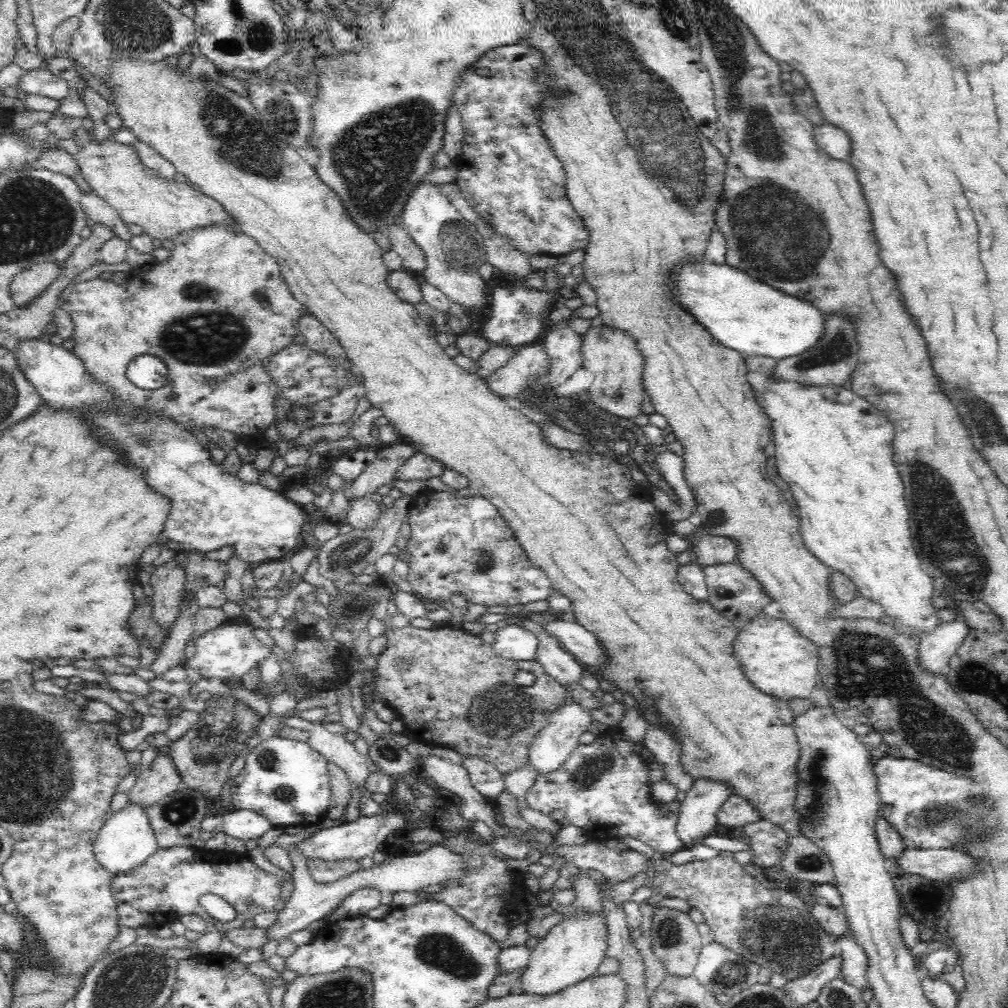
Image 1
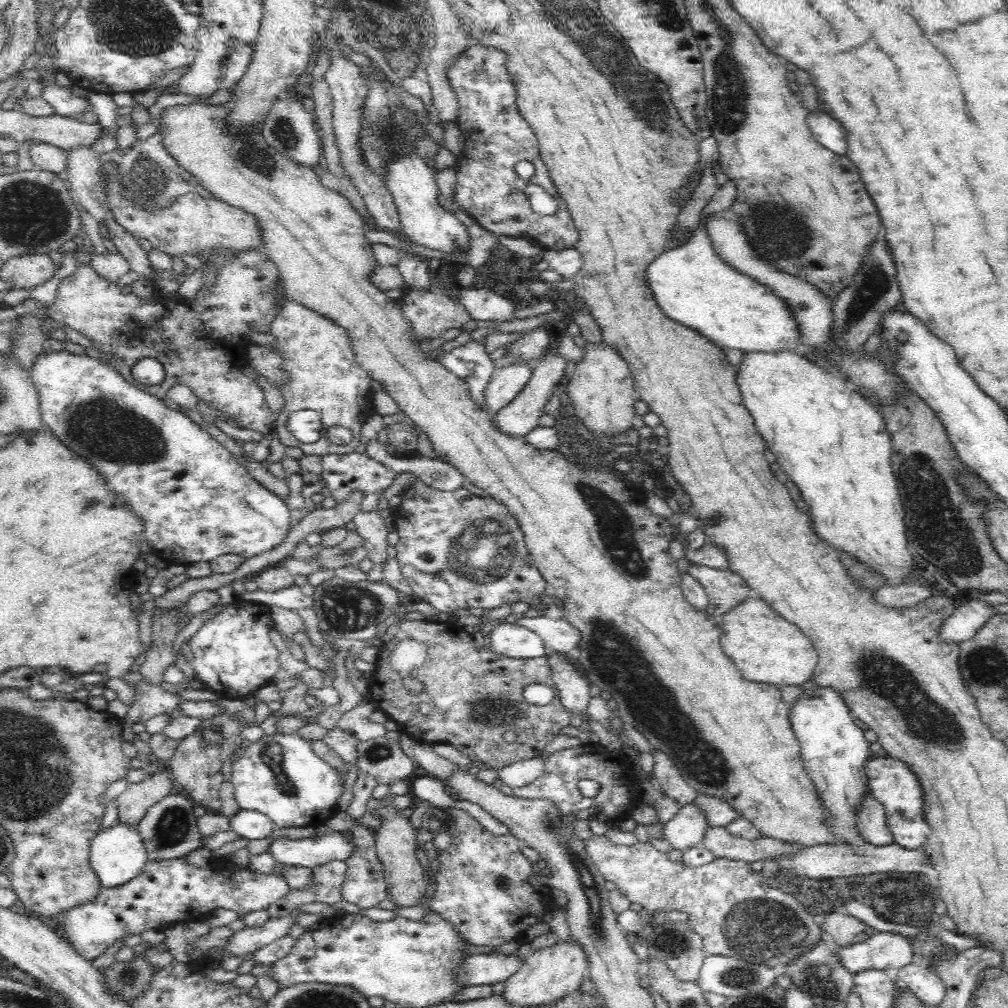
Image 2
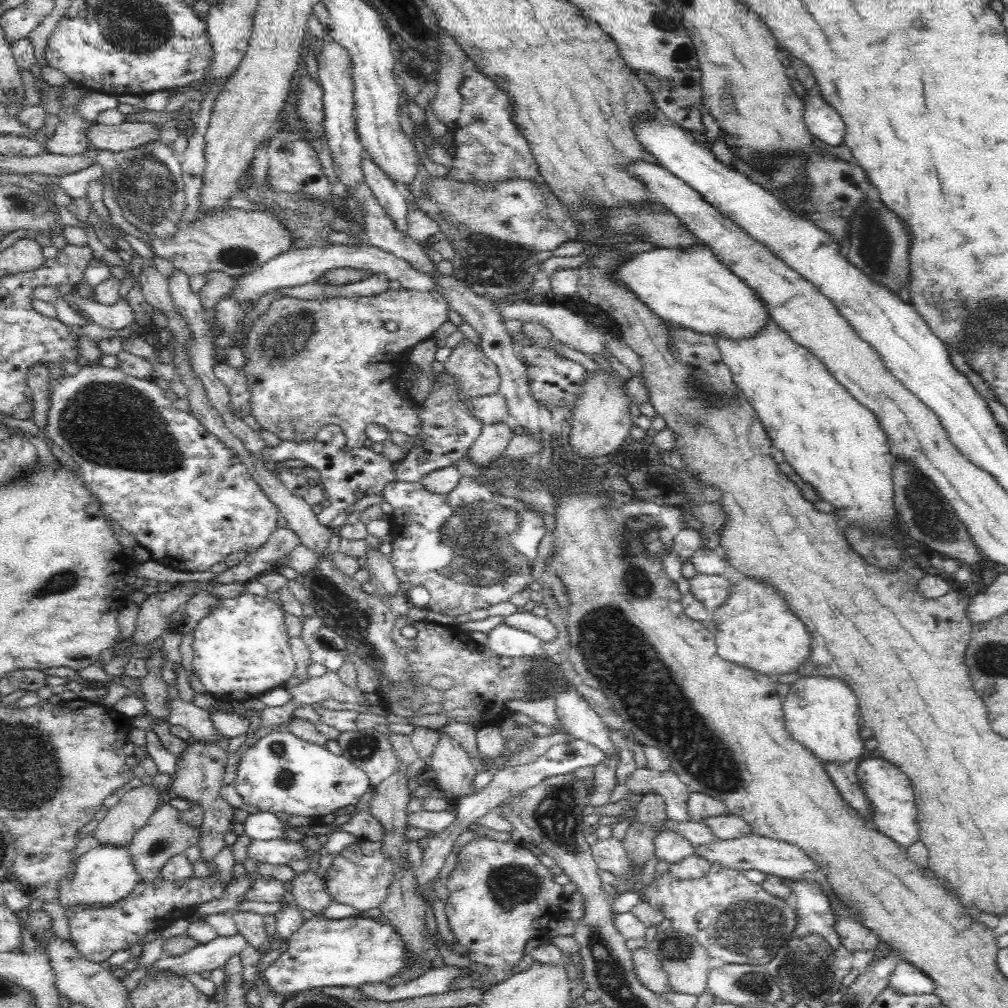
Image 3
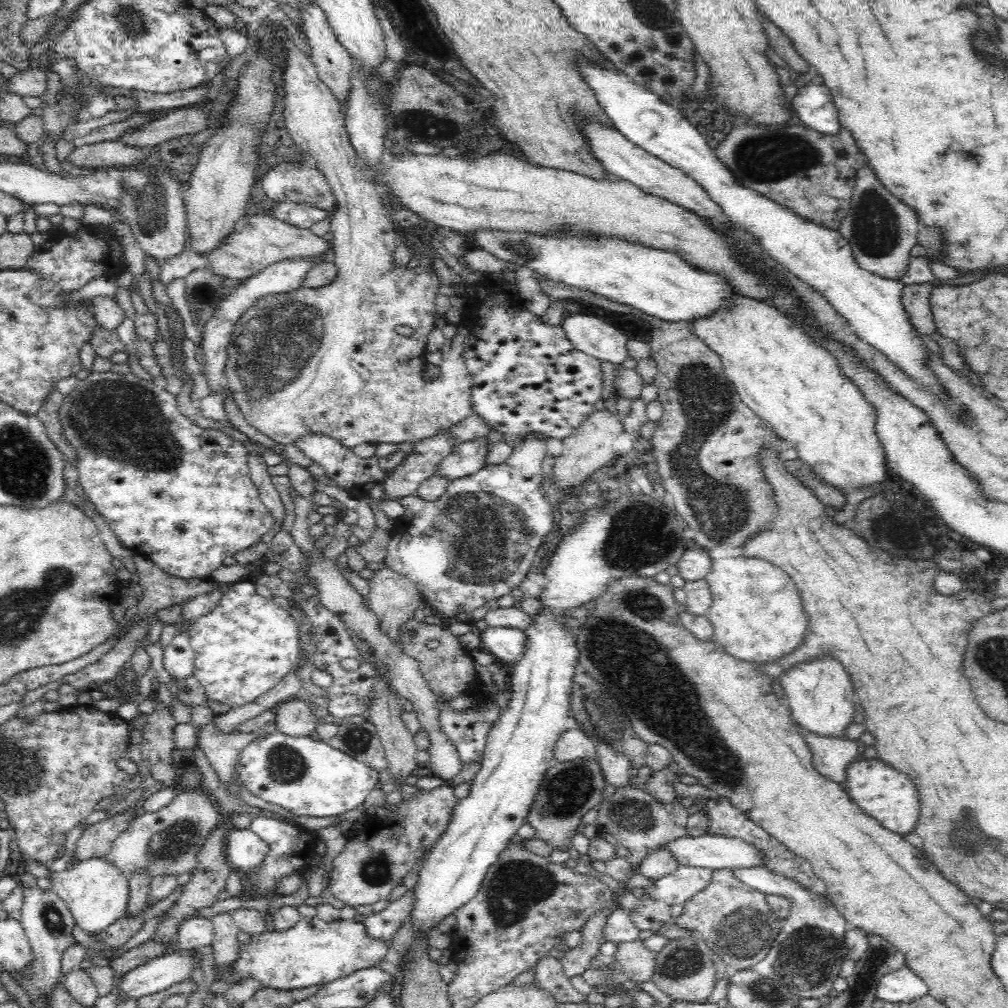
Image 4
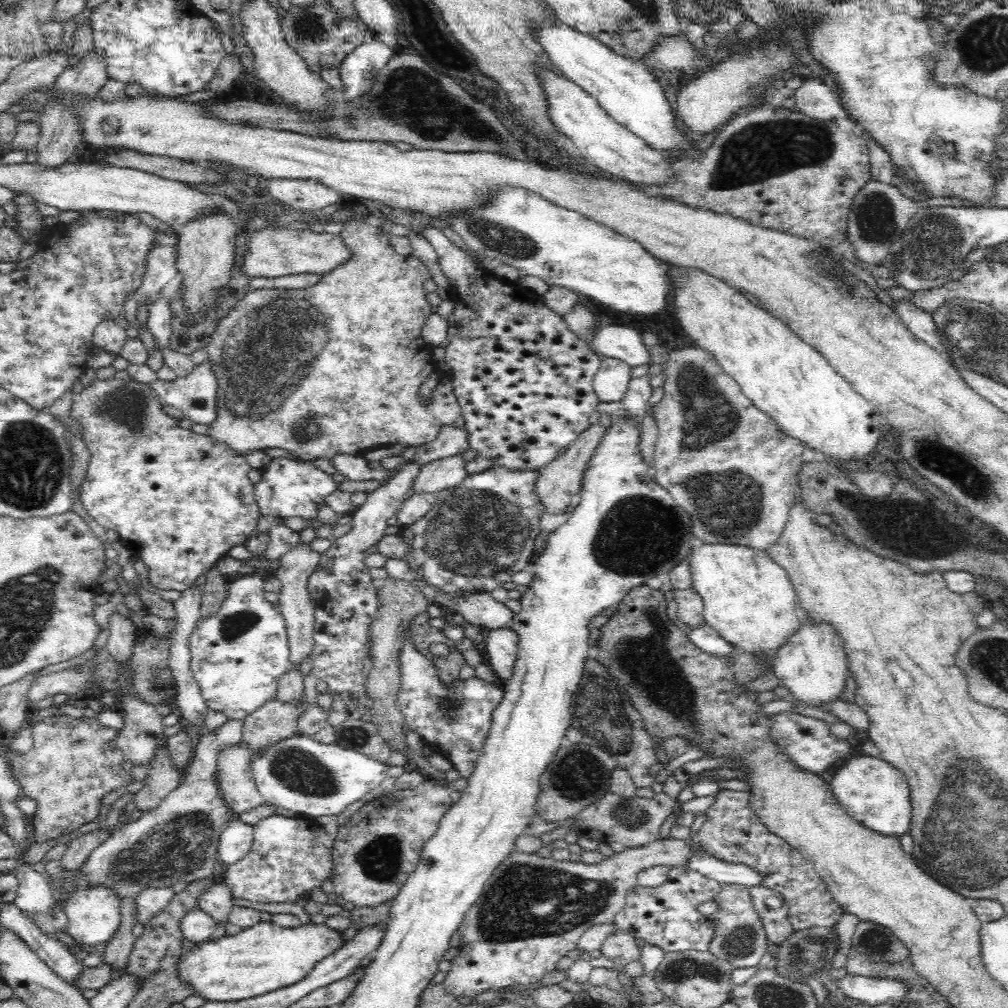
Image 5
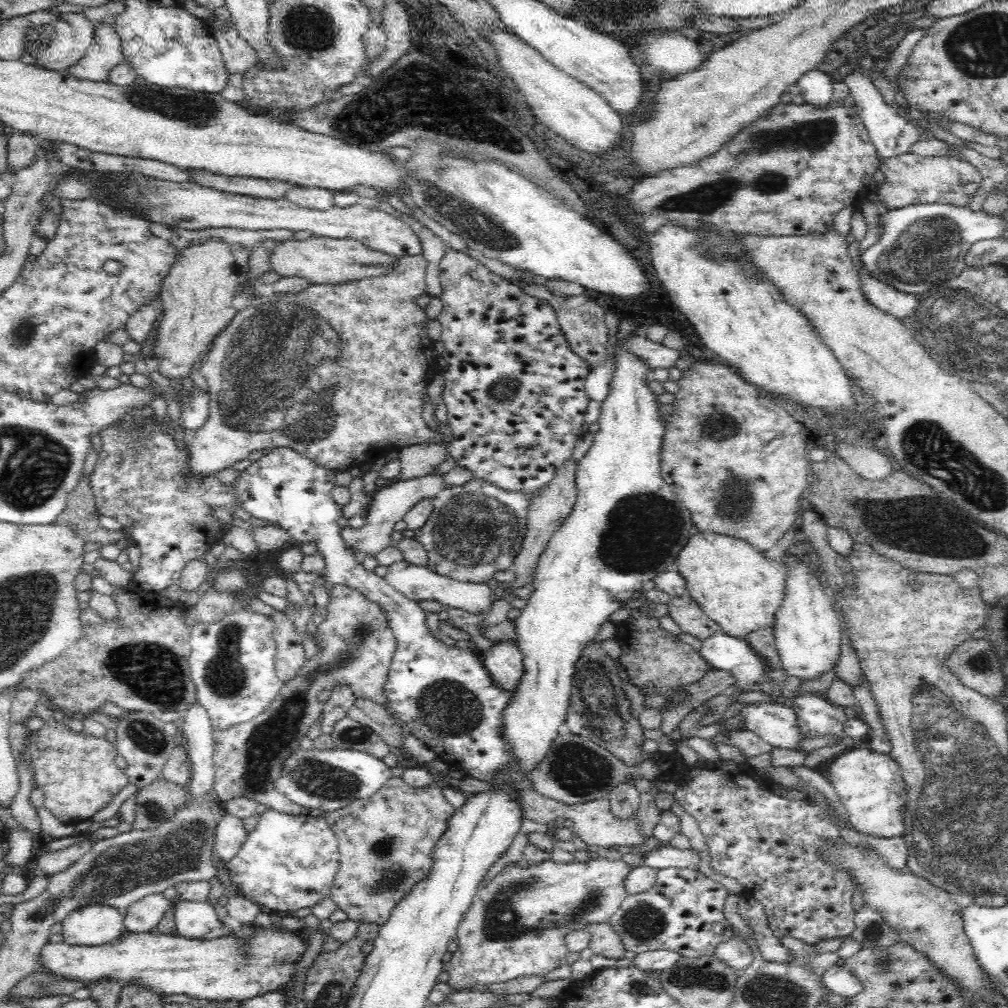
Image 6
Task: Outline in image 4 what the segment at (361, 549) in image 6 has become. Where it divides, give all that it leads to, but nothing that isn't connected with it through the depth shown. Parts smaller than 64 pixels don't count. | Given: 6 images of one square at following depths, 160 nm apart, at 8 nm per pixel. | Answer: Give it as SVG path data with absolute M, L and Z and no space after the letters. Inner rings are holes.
M484 438L456 445L456 448L452 448L452 454L448 454L436 466L434 476L451 483L484 468L484 458L489 447L486 440Z

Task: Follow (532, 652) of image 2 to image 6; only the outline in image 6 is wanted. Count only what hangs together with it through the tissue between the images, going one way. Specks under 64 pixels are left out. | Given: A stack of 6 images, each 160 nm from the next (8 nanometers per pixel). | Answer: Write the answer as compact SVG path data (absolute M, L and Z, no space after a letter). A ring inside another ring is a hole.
M498 642L492 645L484 653L482 664L498 688L511 697L518 694L516 688L520 686L525 669L522 653L513 642Z

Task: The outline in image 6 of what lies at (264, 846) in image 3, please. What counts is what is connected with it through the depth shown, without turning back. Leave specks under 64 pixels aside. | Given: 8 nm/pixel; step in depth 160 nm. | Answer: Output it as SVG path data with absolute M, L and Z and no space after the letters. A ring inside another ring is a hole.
M224 813L216 825L213 844L215 857L225 863L232 860L246 840L247 833L242 820L233 814Z

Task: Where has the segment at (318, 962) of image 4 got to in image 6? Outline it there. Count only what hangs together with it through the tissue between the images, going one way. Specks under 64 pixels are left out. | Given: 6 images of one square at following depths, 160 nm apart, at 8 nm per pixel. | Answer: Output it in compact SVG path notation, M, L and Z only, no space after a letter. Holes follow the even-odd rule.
M257 927L257 936L248 943L228 937L214 940L186 939L171 934L144 932L128 934L100 946L72 946L66 942L48 942L40 950L37 964L39 968L56 978L70 982L79 982L81 986L96 986L107 980L117 982L120 986L137 986L153 994L167 997L169 994L186 994L196 1000L242 1000L246 1001L268 992L280 990L294 977L294 964L302 958L306 944L285 930L272 928L266 930Z

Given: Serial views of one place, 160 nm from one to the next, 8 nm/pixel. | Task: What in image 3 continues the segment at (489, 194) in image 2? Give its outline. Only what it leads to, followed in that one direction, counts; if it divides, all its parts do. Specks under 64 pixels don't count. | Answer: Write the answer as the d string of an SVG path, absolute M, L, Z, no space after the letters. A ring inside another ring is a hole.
M472 69L468 78L460 86L462 102L456 119L453 143L456 154L453 156L448 175L457 180L480 180L481 182L509 181L512 178L525 178L533 182L544 182L539 176L538 165L534 160L527 140L513 127L509 116L511 104L505 92L498 90L489 78Z

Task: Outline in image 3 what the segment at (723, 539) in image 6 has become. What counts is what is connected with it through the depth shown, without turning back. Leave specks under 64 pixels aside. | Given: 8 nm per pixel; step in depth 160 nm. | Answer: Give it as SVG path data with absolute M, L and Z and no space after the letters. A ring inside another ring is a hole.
M742 573L736 582L729 582L727 597L722 604L710 613L715 624L715 642L717 653L730 663L739 667L754 668L756 671L769 675L782 675L794 672L800 665L806 664L810 648L810 635L802 619L790 611L788 599L780 593L780 589L766 579L754 579L748 573Z

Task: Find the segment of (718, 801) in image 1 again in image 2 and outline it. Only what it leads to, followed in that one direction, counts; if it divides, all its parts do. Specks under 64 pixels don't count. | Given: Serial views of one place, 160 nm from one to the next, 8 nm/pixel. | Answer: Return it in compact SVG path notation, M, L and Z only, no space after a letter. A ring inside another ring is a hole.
M688 804L662 827L663 840L672 846L671 850L686 852L689 848L699 845L707 826L704 817L697 811L695 804Z

